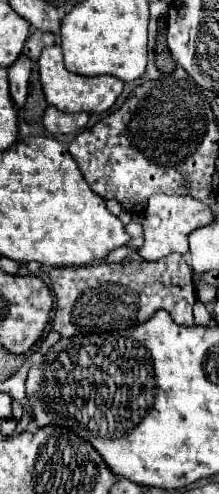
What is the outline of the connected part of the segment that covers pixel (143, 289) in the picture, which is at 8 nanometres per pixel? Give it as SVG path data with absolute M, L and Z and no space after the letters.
M169 254L157 262L97 262L85 268L53 268L49 272L55 292L53 328L71 338L99 330L127 330L145 324L157 310L167 310L177 324L193 326L193 306L197 292L193 286L193 270L181 254Z

